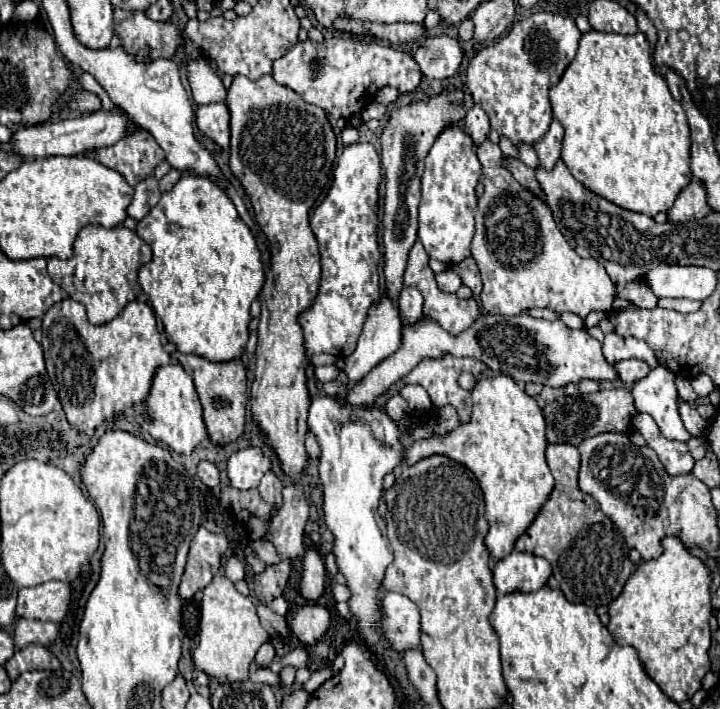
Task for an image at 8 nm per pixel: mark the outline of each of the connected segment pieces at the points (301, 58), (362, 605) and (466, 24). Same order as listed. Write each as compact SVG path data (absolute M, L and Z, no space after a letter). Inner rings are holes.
M350 35L328 37L324 43L296 43L284 57L272 65L272 75L278 83L294 89L304 101L326 109L334 119L350 119L370 105L376 93L390 85L400 93L410 93L418 87L422 73L418 63L404 51L378 41L358 41Z
M322 395L318 399L312 399L310 413L308 413L308 427L310 431L318 437L322 455L320 455L320 481L324 485L324 521L326 527L334 535L334 555L338 561L340 573L348 579L348 587L354 593L352 599L348 601L356 623L360 625L362 637L366 645L376 651L376 647L386 647L384 633L380 629L380 617L382 617L382 607L378 601L378 589L384 579L386 567L392 563L392 549L386 539L386 523L382 521L378 513L378 503L380 497L384 495L382 491L382 479L384 475L392 473L398 465L404 463L404 447L400 443L400 435L414 429L414 421L408 417L402 419L390 419L384 409L374 409L374 405L362 405L362 407L352 407L348 403L340 403L336 397Z
M464 19L460 25L458 25L458 39L460 43L466 43L472 39L472 33L474 33L474 25L470 19Z

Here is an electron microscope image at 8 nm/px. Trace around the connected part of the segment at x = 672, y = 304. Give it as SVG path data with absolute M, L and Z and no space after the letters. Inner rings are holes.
M660 299L658 305L664 307L664 309L674 309L678 313L692 313L692 311L702 307L702 301L694 301L694 299Z

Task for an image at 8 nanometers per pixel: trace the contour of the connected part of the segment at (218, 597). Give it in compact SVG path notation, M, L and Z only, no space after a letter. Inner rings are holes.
M216 575L204 589L202 619L198 634L198 647L192 653L194 665L212 677L216 683L240 683L240 681L270 681L270 671L250 671L250 663L268 633L258 621L254 603L234 589L234 583L224 575ZM218 627L218 639L216 639ZM232 669L232 671L230 671Z

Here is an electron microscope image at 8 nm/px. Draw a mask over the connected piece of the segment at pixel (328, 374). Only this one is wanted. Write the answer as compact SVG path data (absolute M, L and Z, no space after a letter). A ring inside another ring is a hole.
M332 365L332 367L320 367L320 369L316 369L316 377L318 377L318 381L322 381L322 383L336 379L336 377L338 377L338 373L340 373L340 369L338 369L336 365Z

